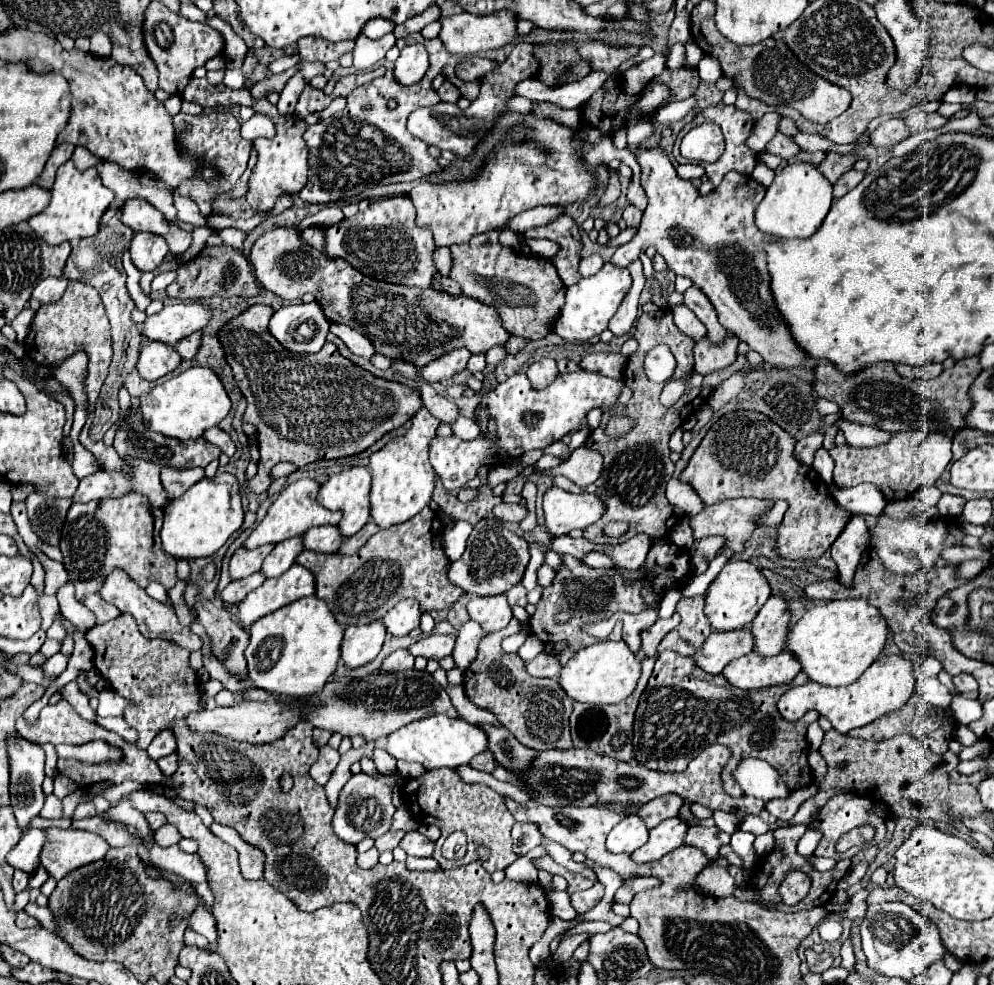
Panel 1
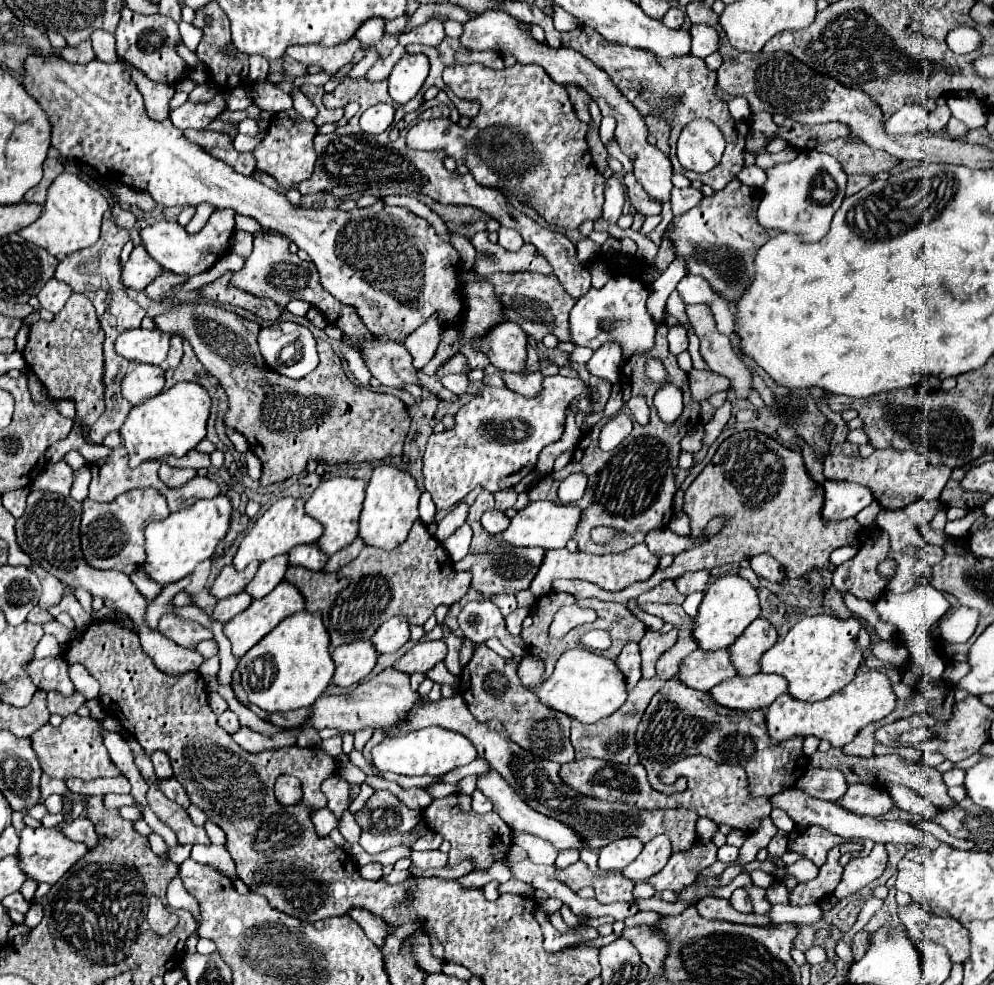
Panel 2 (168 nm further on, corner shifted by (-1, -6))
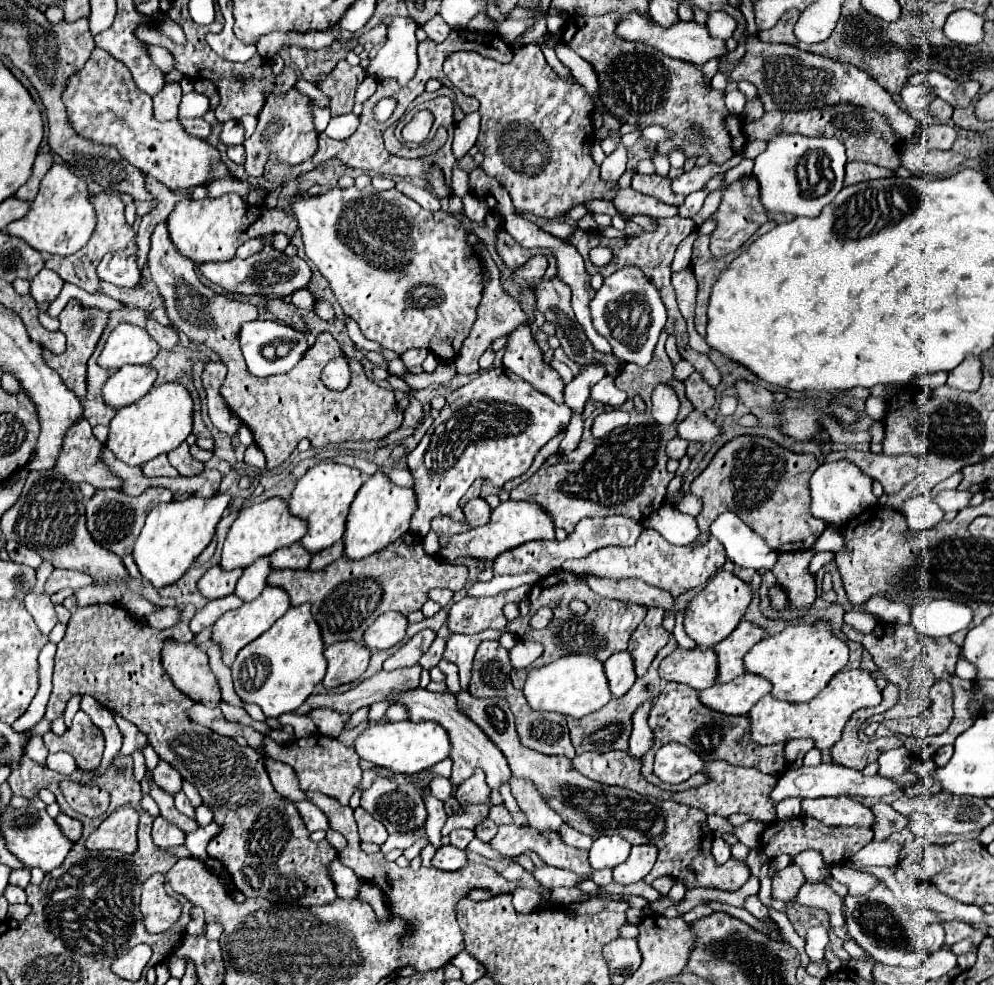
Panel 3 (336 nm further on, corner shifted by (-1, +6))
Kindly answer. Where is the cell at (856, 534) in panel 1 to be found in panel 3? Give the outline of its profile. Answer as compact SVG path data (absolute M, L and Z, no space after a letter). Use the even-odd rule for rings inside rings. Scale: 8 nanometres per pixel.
M827 527L813 545L815 551L839 551L843 549L843 535L835 527Z

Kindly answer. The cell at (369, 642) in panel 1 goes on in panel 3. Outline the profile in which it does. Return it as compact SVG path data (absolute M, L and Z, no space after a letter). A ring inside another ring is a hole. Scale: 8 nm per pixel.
M339 641L325 649L327 659L327 675L323 679L325 689L339 687L343 683L357 681L367 665L369 665L371 651L365 649L361 643L353 641Z

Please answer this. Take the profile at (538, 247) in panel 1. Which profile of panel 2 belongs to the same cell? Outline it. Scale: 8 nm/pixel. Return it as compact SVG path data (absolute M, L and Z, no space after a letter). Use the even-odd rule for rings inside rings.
M503 226L498 232L498 243L509 251L517 251L524 245L524 241L517 231Z

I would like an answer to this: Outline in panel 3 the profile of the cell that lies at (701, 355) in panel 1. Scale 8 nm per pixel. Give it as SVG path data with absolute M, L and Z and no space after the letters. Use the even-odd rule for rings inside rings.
M693 373L685 379L685 395L699 413L705 413L715 405L715 391L701 379L699 373Z

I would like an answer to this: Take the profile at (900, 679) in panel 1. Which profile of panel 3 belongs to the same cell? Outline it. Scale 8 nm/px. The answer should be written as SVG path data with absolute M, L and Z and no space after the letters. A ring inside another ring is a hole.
M863 669L839 671L829 685L809 703L785 703L771 695L765 695L757 701L757 705L747 713L751 723L749 741L755 745L773 745L773 743L787 743L791 739L813 739L819 751L833 747L843 731L847 719L863 707L875 707L881 703L881 691L875 679Z

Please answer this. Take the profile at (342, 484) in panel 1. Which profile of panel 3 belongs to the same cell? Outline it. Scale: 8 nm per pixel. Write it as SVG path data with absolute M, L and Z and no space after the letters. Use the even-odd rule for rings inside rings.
M319 463L297 481L287 505L291 515L307 521L307 533L299 541L303 549L307 549L313 555L327 549L329 545L337 543L343 537L347 509L361 485L363 485L361 473L349 465L339 463Z

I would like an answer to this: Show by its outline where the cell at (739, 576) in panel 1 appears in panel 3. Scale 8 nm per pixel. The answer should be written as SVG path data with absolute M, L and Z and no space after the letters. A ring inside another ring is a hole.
M719 571L711 581L687 603L685 607L685 617L683 617L683 627L685 633L705 649L711 649L719 641L723 641L741 621L747 605L751 603L751 587L741 581L737 575L729 571Z

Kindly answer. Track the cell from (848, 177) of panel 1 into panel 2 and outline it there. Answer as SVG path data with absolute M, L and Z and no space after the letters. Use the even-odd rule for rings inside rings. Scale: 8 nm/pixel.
M849 175L847 177L847 195L853 195L853 193L861 191L871 181L873 181L873 177L869 177L869 175Z

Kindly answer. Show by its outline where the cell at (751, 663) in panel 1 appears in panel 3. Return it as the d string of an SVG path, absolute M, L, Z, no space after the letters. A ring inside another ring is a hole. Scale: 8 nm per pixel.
M743 673L727 685L711 685L699 691L699 701L717 713L747 715L749 709L767 693L771 693L771 683L767 679Z

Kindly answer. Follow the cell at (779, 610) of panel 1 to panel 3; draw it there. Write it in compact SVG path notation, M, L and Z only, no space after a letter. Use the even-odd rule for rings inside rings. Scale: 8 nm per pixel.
M741 621L737 629L723 641L713 647L717 653L717 679L715 683L729 683L735 677L743 675L743 657L745 653L763 637L763 629L747 621Z

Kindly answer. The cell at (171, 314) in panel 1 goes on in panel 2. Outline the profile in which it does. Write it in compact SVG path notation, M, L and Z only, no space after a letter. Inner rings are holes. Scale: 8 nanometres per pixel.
M133 329L117 337L115 349L119 355L127 359L161 365L167 357L169 343L171 335L159 329Z

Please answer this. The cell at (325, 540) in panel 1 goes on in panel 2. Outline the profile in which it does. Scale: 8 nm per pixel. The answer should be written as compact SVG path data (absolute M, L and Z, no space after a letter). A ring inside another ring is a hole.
M317 543L297 545L289 553L289 565L301 565L301 567L311 569L311 571L321 571L323 565L327 563L327 559L329 559L327 553L323 553Z

